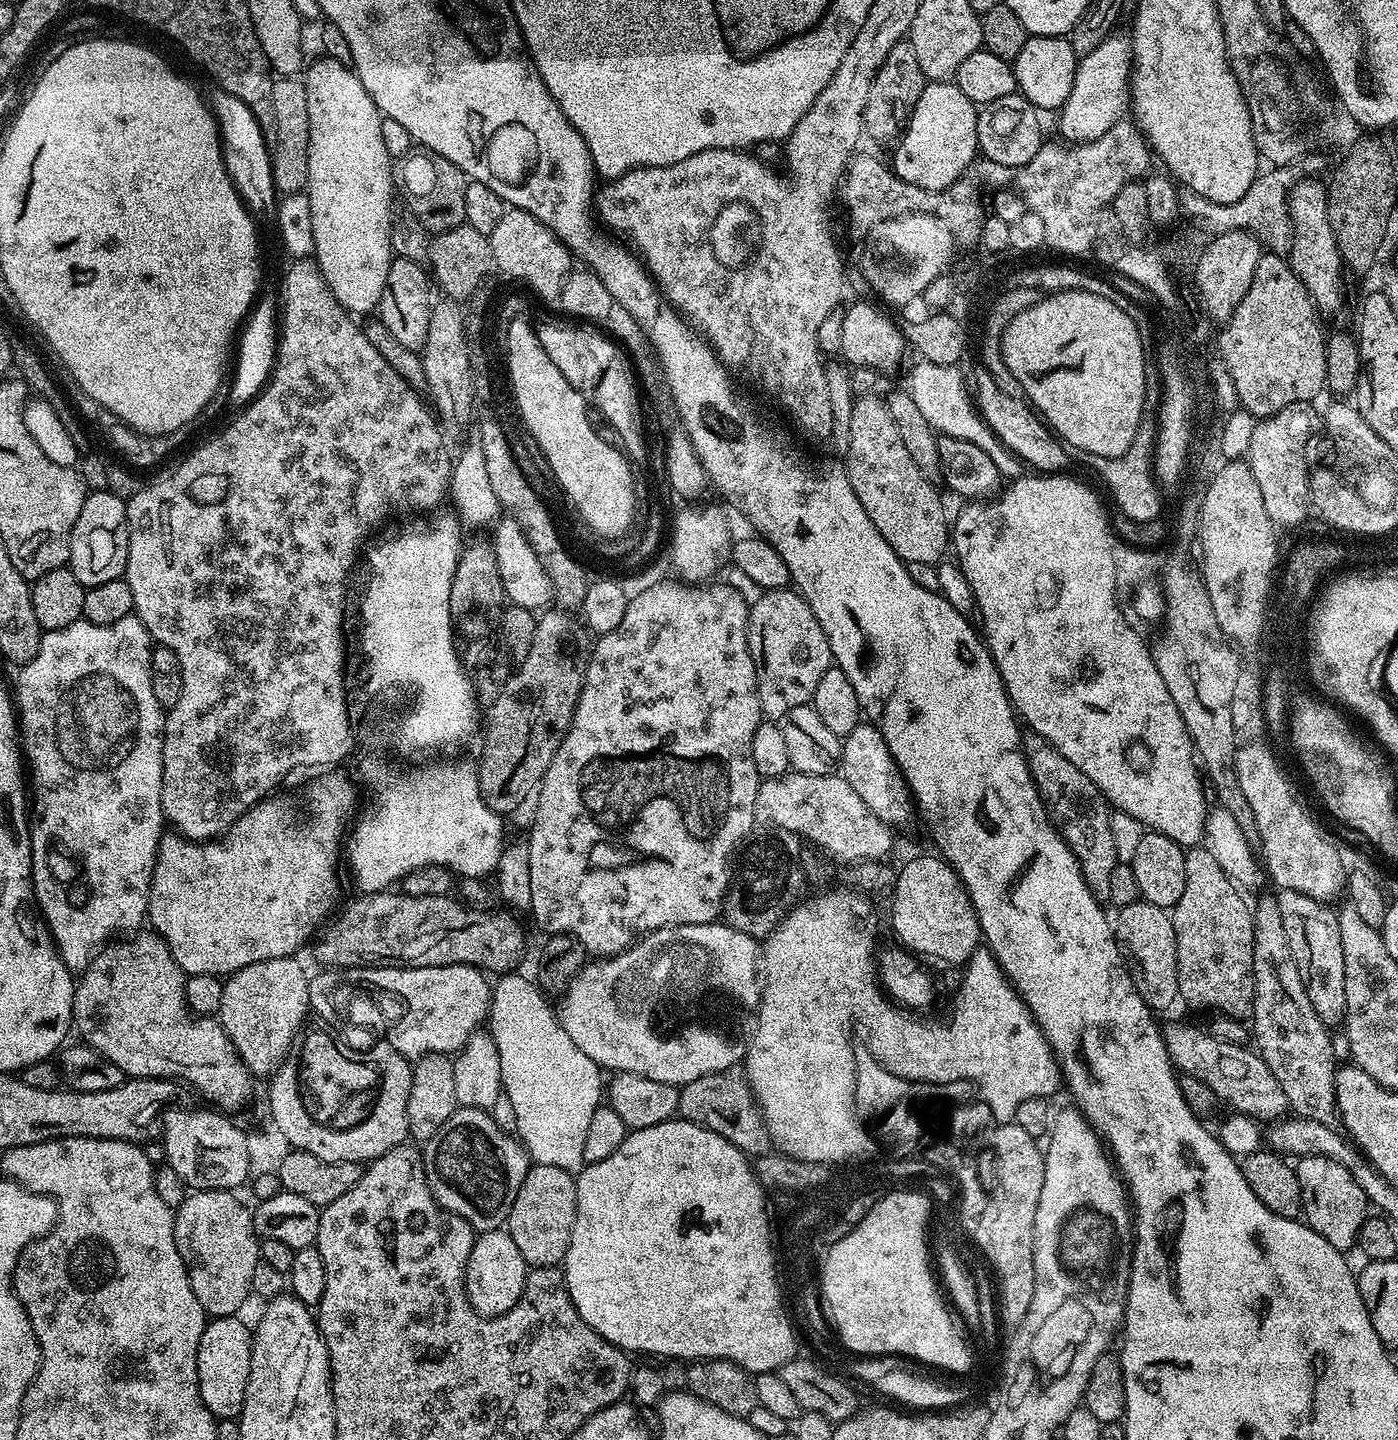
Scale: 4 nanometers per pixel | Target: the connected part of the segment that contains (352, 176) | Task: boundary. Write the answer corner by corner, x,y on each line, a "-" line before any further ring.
321,55
312,65
309,63
303,69
302,79
306,90
306,114
310,118
310,146
308,147
308,186
306,195
310,202
310,226
314,230
314,259
320,267
320,277
326,286
338,298
338,302
350,314
368,312
377,307
382,298
382,290
386,286
386,274
390,270
394,253
392,251
392,192
394,196
394,160
388,155
386,146
382,142
382,117
378,106
374,106
374,98
366,94
366,86
357,78
355,71
349,65
338,62
333,56

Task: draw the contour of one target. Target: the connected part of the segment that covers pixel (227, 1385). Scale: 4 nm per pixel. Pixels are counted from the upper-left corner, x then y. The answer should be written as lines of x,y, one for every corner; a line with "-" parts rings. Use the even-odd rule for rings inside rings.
218,1316
205,1323
202,1342
198,1342
198,1386
206,1410
210,1410
217,1421
239,1417
246,1398
251,1357
252,1332
240,1318

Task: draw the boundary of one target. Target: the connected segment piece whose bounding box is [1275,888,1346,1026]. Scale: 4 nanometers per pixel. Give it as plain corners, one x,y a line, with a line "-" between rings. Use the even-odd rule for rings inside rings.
1279,889
1275,893
1278,910
1282,914
1300,914
1306,920
1306,948
1308,952
1300,954
1298,974
1302,974
1302,982
1306,986
1306,994
1310,998
1310,1006
1320,1021
1329,1026
1340,1026
1344,1023
1346,1010
1346,962
1342,958
1342,934
1338,934
1338,918
1327,903
1310,898
1306,894
1298,894
1294,890

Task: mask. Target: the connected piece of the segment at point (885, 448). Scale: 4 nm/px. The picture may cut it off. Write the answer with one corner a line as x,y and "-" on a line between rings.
876,394
855,397
853,418
850,421
850,440
846,449
846,467
850,486
854,486
854,494
858,494
858,502
862,502
862,510
870,514
870,522
878,526
878,534
890,542
894,554
905,564
910,562
926,562
939,565
945,559
944,551
950,548
950,520
944,517
944,504
936,493
937,485
914,466
909,451
898,432
894,418
883,399
879,400

